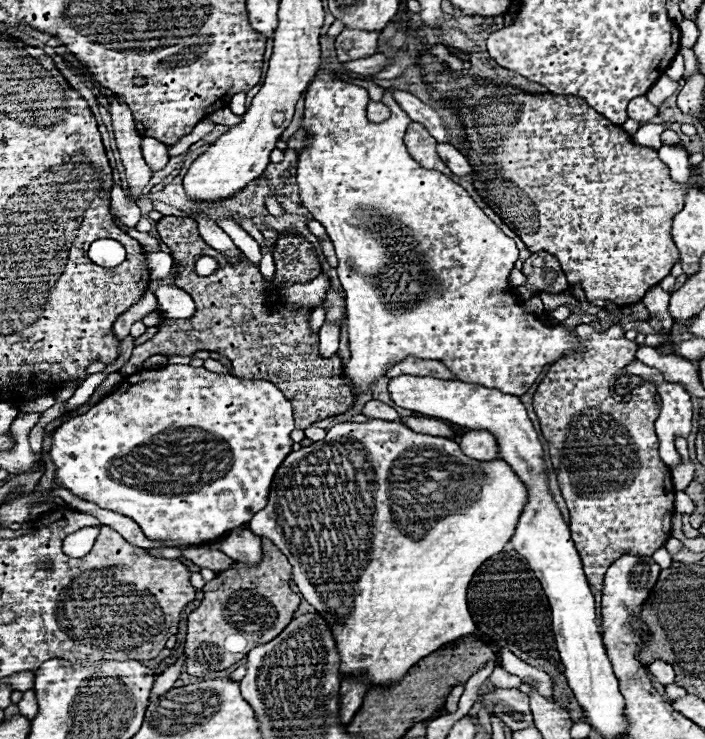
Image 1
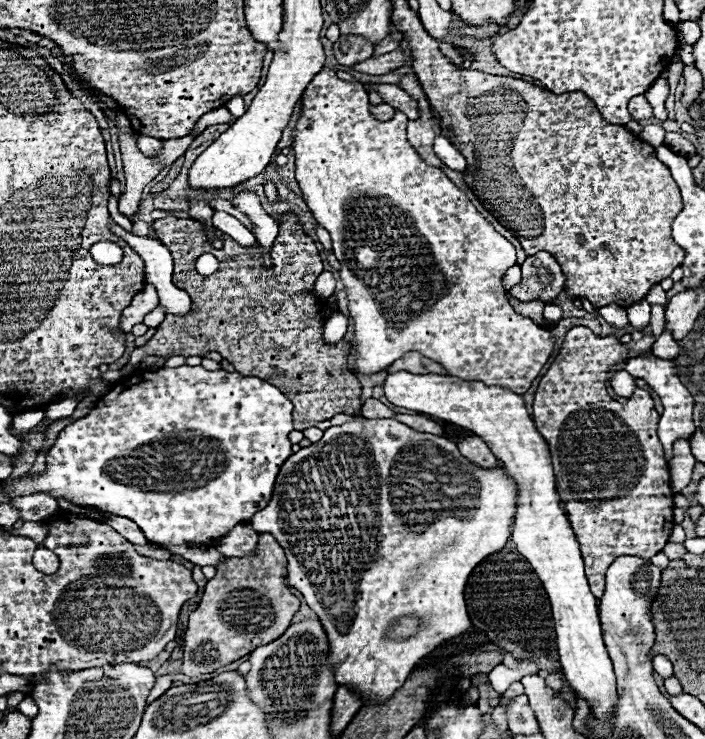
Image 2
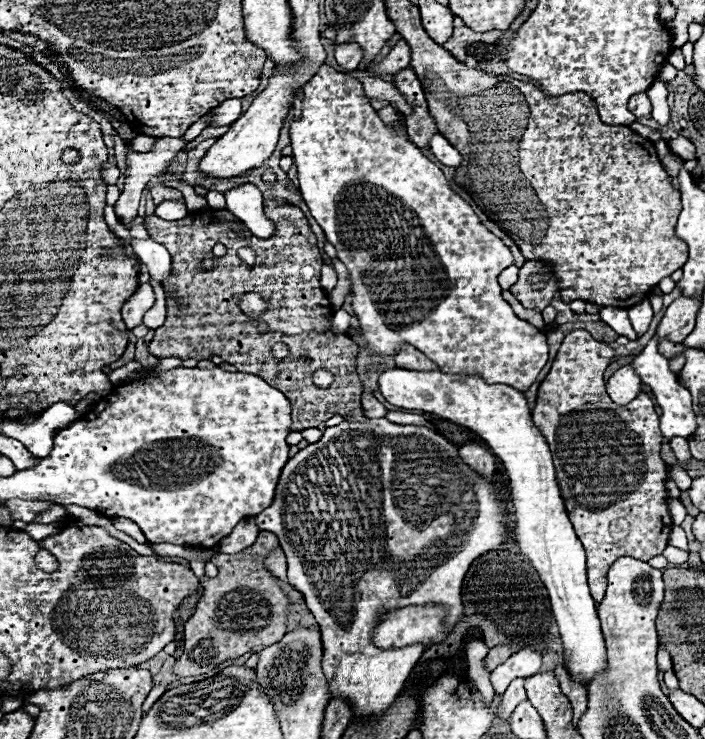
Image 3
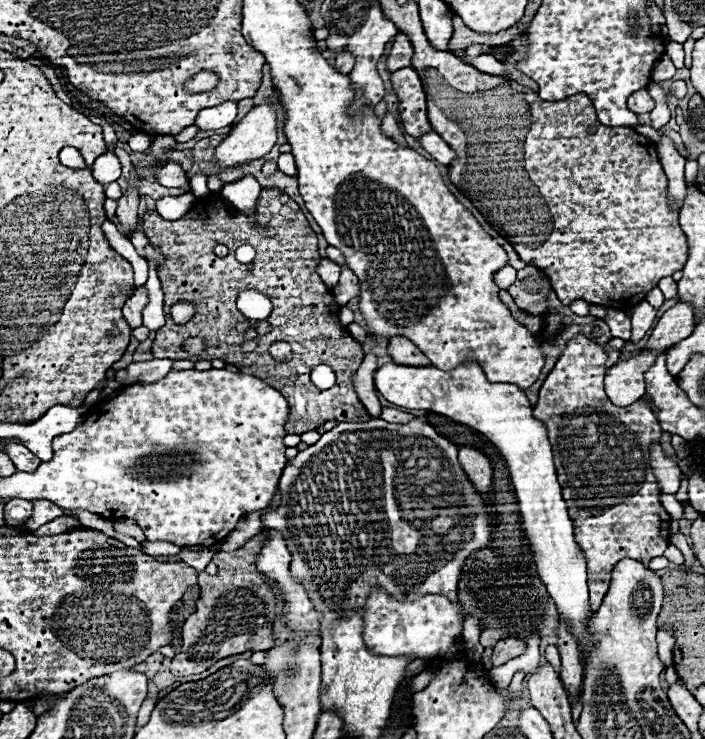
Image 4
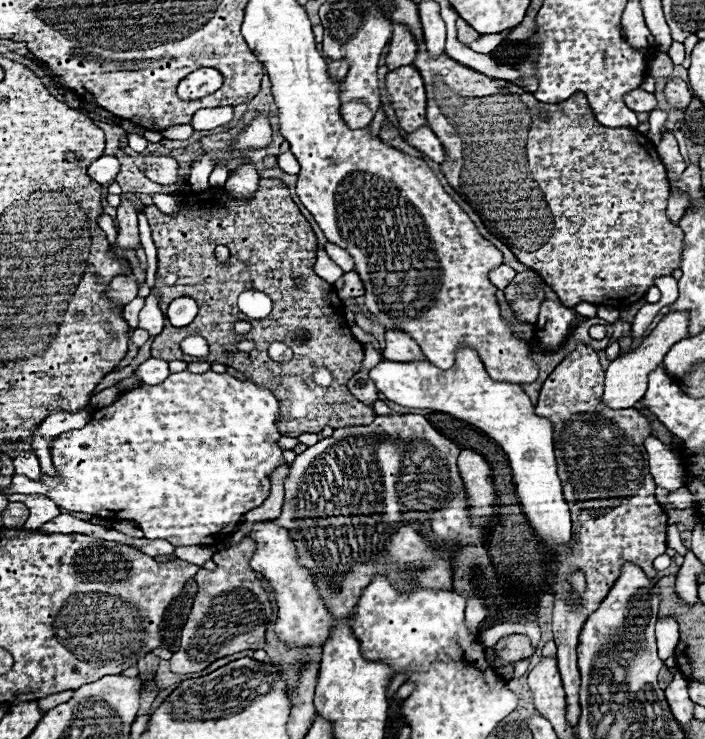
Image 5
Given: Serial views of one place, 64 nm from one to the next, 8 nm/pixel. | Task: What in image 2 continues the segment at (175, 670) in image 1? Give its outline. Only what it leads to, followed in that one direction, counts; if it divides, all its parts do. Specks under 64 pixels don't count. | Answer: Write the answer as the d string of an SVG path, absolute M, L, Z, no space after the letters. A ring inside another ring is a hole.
M162 676L162 678L158 678L146 702L148 702L148 704L150 704L150 702L154 702L154 700L156 700L158 696L162 696L162 694L164 694L164 692L166 692L170 686L172 686L172 680L170 680L170 676Z

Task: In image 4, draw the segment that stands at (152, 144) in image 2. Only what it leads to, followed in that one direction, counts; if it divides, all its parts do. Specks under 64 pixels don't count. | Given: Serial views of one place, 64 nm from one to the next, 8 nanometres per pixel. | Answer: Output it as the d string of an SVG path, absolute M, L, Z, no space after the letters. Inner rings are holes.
M134 134L134 136L130 136L130 140L128 140L128 146L134 150L134 152L144 152L144 150L148 150L150 148L150 138L146 136L146 134Z

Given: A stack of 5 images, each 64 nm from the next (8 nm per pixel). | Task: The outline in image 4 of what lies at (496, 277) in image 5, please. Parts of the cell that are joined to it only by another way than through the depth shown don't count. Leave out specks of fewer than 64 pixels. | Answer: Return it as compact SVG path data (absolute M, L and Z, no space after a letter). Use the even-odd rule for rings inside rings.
M504 266L504 268L500 268L500 272L496 272L494 280L496 280L496 284L498 284L502 290L506 290L508 286L514 284L514 280L516 280L516 270L514 270L512 266Z

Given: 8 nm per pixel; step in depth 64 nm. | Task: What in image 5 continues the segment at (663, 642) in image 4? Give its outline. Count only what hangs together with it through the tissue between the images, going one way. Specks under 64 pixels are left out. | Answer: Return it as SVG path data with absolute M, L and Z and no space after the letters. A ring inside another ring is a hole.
M672 616L658 618L658 622L656 622L656 640L658 640L658 656L662 660L666 660L674 654L678 638L680 638L680 632L678 632L676 620L672 620Z

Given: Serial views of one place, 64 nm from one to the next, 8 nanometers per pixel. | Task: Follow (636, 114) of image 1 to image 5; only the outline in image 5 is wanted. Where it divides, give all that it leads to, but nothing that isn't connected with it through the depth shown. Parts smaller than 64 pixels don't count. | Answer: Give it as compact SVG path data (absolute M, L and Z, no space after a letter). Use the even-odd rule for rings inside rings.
M638 88L638 90L628 92L628 96L624 96L624 104L632 108L634 112L652 112L656 108L656 98L654 94Z

